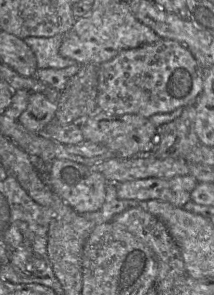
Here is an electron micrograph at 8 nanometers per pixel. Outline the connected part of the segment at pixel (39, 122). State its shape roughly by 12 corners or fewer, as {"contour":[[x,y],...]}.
{"contour":[[31,93],[17,121],[39,133],[53,120],[57,102]]}

